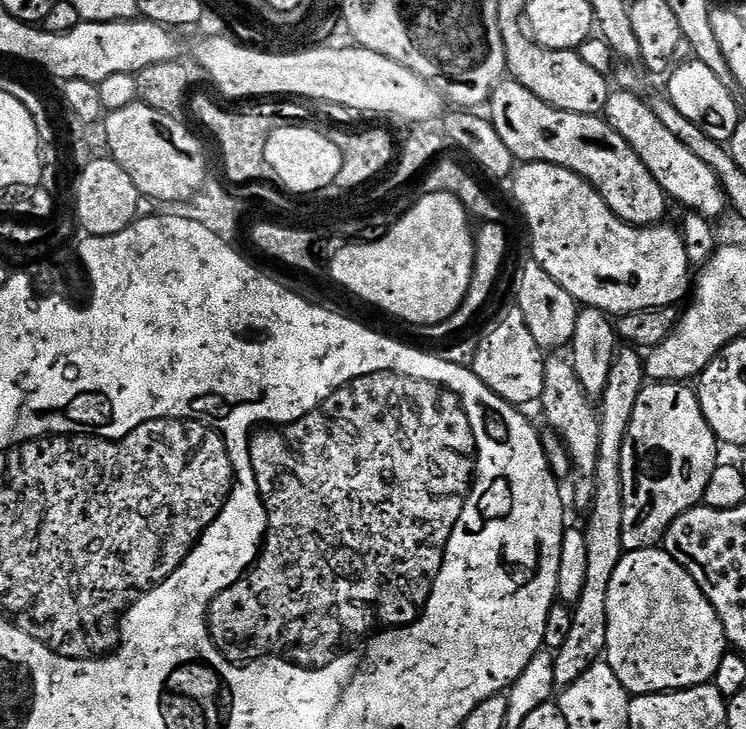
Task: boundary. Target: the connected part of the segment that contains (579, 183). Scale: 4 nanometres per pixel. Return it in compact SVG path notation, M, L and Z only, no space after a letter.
M521 163L515 169L514 175L511 177L512 192L516 195L516 204L524 211L524 220L528 223L528 236L532 239L531 259L537 260L542 266L542 270L546 270L546 274L550 274L550 278L554 278L554 282L558 282L558 286L562 286L562 290L569 292L576 300L577 304L586 308L597 308L603 312L611 314L613 317L619 318L625 312L633 312L634 310L650 310L651 308L670 308L679 305L679 300L683 298L684 291L689 291L690 276L688 280L688 271L690 265L688 263L688 255L686 254L686 246L684 245L683 235L679 231L676 232L672 228L664 228L665 226L637 226L628 224L620 217L610 211L606 206L606 202L596 193L594 185L582 179L578 174L574 174L565 168L559 168L557 164L525 164Z

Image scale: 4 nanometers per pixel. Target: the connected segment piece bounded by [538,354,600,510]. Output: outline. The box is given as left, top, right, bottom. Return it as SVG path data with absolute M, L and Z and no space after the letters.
M552 354L544 362L544 389L538 401L544 407L544 416L548 419L547 427L563 440L564 445L572 453L572 467L575 475L584 476L576 484L576 504L581 510L592 507L594 482L590 479L598 466L598 442L600 441L600 413L597 405L589 400L582 390L582 382L572 369L571 359L564 360L560 354Z

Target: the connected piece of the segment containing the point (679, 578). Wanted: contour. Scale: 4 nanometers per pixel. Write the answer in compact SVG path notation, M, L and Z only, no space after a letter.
M660 546L624 553L624 557L618 562L618 570L614 570L614 578L610 578L610 594L606 598L606 618L608 619L606 663L614 670L618 682L622 682L622 686L632 696L650 696L658 692L678 692L682 688L697 688L700 684L715 681L718 662L722 662L725 652L729 651L730 648L722 622L718 618L714 606L706 598L706 594L702 594L698 582L694 582L694 578L690 578L687 570L678 566L678 562L674 562L674 558L670 558L670 554Z

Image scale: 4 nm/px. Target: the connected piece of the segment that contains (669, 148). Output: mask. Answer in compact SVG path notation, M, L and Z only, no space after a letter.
M613 91L606 102L603 115L608 124L614 126L614 130L618 130L618 134L622 134L622 138L626 138L626 142L630 142L630 146L636 151L638 158L642 158L646 170L650 170L650 174L654 174L658 186L662 186L665 196L671 198L675 203L677 200L678 203L685 204L683 206L685 209L698 212L701 216L715 218L715 216L723 214L724 204L726 208L726 193L720 187L720 180L714 174L714 170L710 170L710 166L706 166L706 162L702 162L702 158L698 158L687 146L682 146L682 142L678 142L678 138L674 138L674 134L670 134L670 130L666 130L666 126L662 126L662 122L658 122L658 118L654 118L647 99L641 98L634 92Z

